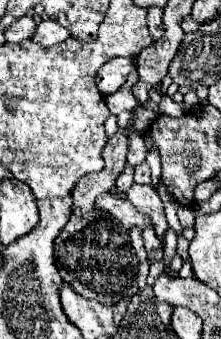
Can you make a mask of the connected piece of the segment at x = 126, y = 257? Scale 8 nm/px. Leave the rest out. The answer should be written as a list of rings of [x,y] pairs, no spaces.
[[[129,120],[129,126],[125,130],[119,130],[115,136],[109,138],[103,154],[107,154],[107,168],[89,174],[83,180],[79,180],[73,188],[73,212],[69,216],[67,226],[63,228],[61,236],[55,240],[55,264],[59,268],[61,278],[73,286],[79,296],[99,300],[101,304],[105,302],[107,306],[117,304],[117,300],[135,296],[139,292],[137,286],[137,254],[131,252],[131,242],[129,242],[129,230],[121,228],[121,224],[109,216],[101,218],[99,212],[95,212],[93,202],[97,196],[109,192],[115,186],[117,176],[125,168],[125,156],[129,148],[129,134],[133,128],[133,120]]]

